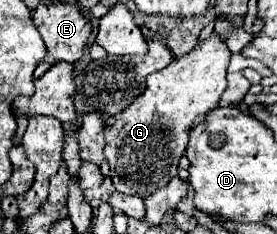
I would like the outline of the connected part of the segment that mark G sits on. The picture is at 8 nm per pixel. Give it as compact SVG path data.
M211 33L209 39L197 43L193 47L193 51L189 51L187 55L181 55L181 57L173 59L173 63L167 65L165 69L161 69L153 75L147 75L147 87L145 87L143 95L139 95L125 111L107 119L105 157L109 161L109 175L111 175L117 191L127 193L127 195L147 197L153 191L157 191L159 187L165 187L165 183L169 183L169 179L173 179L177 175L177 163L187 149L191 129L199 121L205 119L207 111L211 111L219 105L219 99L221 99L223 91L227 89L229 59L231 59L231 53L229 53L229 47L225 45L225 35Z

